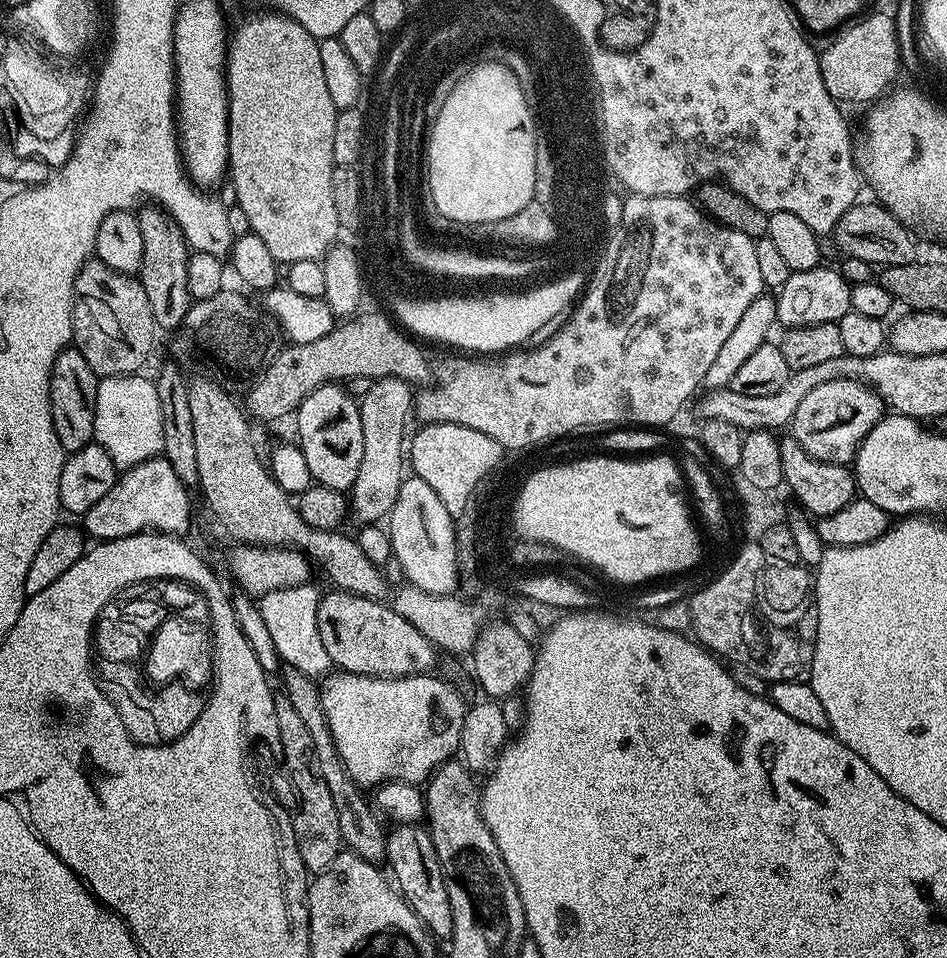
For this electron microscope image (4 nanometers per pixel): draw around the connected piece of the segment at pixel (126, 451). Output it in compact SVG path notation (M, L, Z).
M142 374L131 376L106 376L98 381L97 396L95 398L95 443L100 444L110 454L119 471L141 464L150 459L155 459L163 448L162 413L160 400L153 379L146 379Z

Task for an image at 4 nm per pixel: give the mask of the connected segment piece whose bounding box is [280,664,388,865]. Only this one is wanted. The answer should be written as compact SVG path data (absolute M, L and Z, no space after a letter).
M284 664L281 667L281 676L283 693L290 700L312 737L315 750L313 770L316 776L320 776L324 780L330 795L332 795L343 845L349 851L361 856L366 862L379 865L386 857L386 842L388 841L386 828L385 825L380 825L382 823L381 817L374 811L369 797L367 800L364 797L367 795L365 795L363 789L350 778L345 769L344 761L338 754L337 747L334 746L328 719L325 716L325 711L322 710L319 685L311 677L302 674L300 670L293 668L289 664Z

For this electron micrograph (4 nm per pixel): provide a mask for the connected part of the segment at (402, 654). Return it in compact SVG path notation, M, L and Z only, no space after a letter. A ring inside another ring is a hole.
M328 590L318 606L318 635L339 671L363 676L419 676L436 660L437 649L392 606L379 599Z

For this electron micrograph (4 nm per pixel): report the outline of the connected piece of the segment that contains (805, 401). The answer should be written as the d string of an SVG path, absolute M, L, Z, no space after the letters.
M856 380L826 382L823 386L810 390L810 394L802 398L790 425L790 436L815 460L848 466L853 463L856 450L866 434L885 412L884 401L868 385L859 384Z

